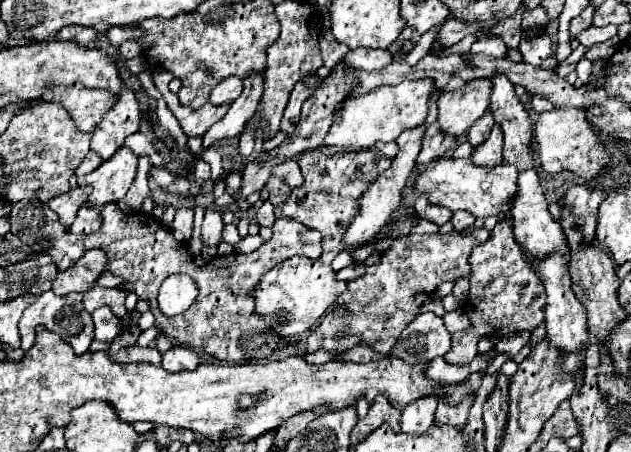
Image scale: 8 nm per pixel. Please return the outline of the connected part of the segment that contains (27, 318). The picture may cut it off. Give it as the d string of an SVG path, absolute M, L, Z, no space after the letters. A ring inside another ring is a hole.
M52 290L42 292L34 304L30 304L26 308L26 312L22 314L20 320L20 340L22 340L22 348L30 350L34 344L34 328L42 324L44 328L48 328L50 332L56 332L64 342L68 342L76 354L84 354L90 346L90 342L94 340L94 324L92 324L92 316L84 310L82 306L82 294L78 292L70 292L66 296L56 296Z

